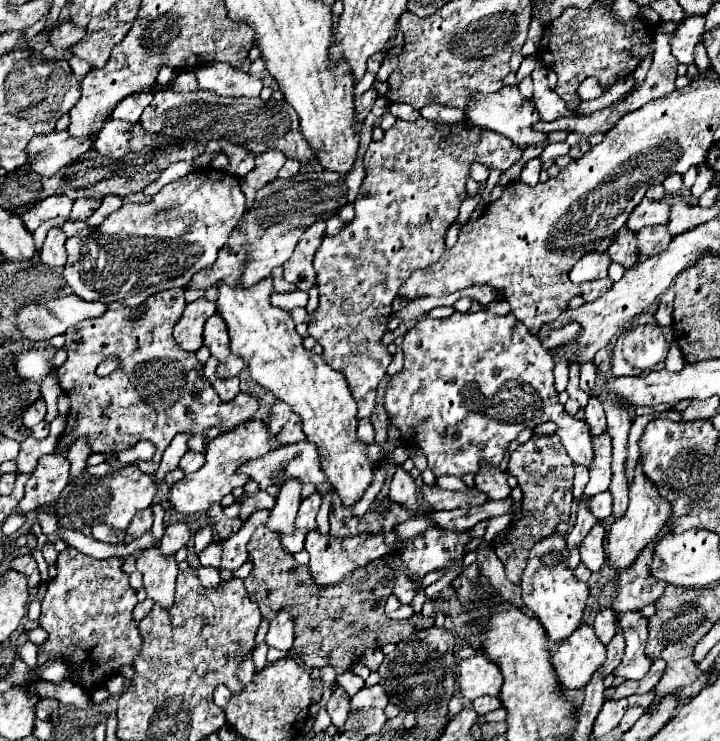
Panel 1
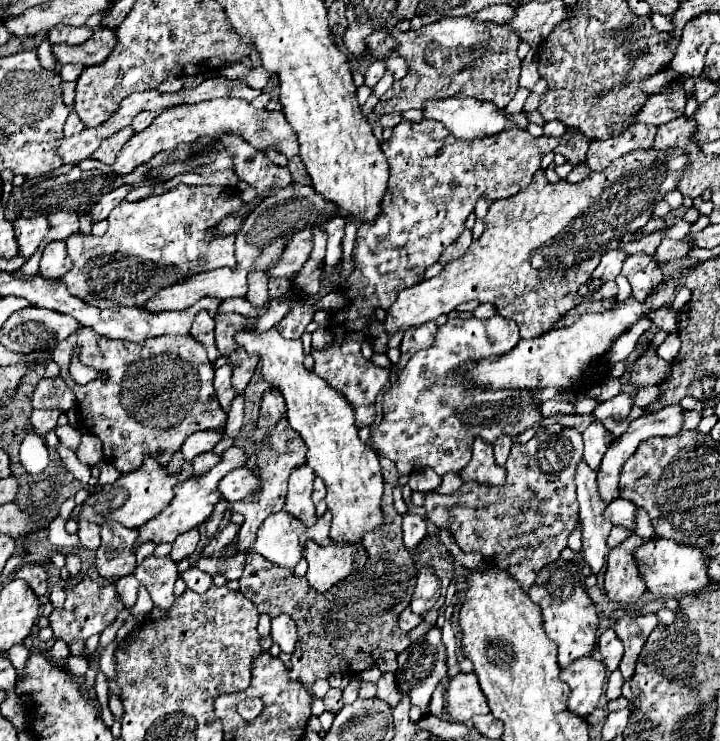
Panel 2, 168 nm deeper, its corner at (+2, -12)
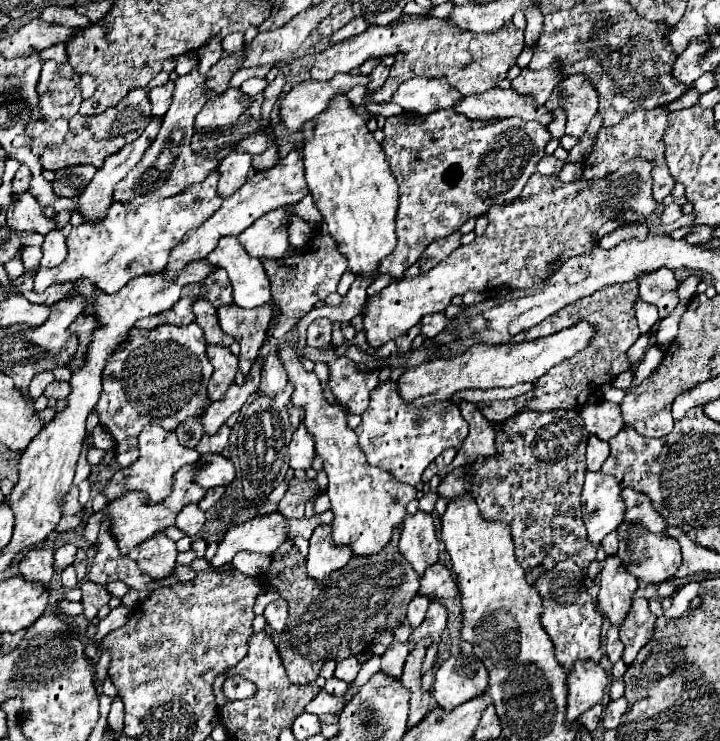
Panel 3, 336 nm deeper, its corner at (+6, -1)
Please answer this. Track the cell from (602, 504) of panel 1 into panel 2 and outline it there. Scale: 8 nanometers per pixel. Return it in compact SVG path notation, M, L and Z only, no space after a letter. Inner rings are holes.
M617 498L609 504L609 508L605 510L605 516L609 516L609 520L613 520L613 524L627 528L631 534L635 534L635 514L637 508L633 502Z

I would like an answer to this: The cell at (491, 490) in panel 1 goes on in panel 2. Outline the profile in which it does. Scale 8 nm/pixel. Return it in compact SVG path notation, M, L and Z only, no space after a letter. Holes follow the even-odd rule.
M475 440L473 442L473 458L469 460L469 464L465 468L461 468L461 478L463 482L485 482L485 484L493 484L499 486L505 482L505 468L501 468L495 458L493 458L493 446L483 442L483 440Z

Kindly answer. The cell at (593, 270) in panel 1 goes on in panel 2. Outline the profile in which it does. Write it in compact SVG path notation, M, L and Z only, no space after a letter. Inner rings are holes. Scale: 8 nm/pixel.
M609 250L601 258L601 264L595 268L593 276L605 276L605 282L615 280L619 276L619 272L621 272L621 266L623 266L625 258L627 258L627 254L623 250Z

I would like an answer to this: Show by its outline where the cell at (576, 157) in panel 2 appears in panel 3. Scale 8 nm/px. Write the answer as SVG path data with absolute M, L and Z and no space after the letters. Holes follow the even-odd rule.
M573 75L559 83L553 91L553 95L544 104L550 111L552 101L559 101L557 107L563 107L567 113L567 129L565 133L569 137L581 139L589 121L597 113L597 93L595 89L579 75Z

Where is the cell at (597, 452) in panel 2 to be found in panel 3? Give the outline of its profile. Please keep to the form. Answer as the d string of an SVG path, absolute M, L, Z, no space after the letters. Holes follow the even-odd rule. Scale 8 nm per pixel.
M589 435L587 453L585 453L585 457L587 457L587 469L589 471L599 471L601 465L605 463L607 455L609 455L609 445L605 441L601 441L599 437Z

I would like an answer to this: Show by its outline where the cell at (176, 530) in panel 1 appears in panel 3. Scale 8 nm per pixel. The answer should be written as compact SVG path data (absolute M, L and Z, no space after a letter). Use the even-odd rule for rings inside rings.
M187 505L177 515L177 529L181 529L187 537L195 537L205 523L205 513L197 505Z

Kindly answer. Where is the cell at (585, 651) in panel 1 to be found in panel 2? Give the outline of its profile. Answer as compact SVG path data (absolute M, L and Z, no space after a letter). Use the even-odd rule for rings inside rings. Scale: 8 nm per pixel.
M585 658L569 664L561 670L561 680L571 688L567 710L577 716L589 716L603 696L603 686L607 678L607 668L597 658Z

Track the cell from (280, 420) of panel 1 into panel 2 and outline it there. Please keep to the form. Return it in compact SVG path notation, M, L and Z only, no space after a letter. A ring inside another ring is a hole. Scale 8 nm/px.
M271 386L263 394L257 426L259 428L271 428L271 426L275 426L277 420L281 420L285 416L285 412L287 412L287 408L285 408L285 400L283 400L281 392L275 386Z

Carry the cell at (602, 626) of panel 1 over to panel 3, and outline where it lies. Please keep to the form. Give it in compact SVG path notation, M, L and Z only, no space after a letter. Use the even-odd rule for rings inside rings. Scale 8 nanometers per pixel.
M611 625L609 631L607 631L607 657L609 657L611 663L615 663L615 661L621 659L621 653L623 653L623 643L619 641L617 627Z

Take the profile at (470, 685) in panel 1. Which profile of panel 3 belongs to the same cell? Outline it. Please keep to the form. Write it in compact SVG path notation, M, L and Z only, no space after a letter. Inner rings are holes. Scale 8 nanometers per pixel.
M475 655L449 657L435 671L433 695L443 709L453 709L465 701L483 697L487 691L487 671Z

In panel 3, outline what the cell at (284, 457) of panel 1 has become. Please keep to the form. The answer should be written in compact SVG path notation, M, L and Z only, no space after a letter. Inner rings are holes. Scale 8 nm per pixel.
M205 455L205 457L199 457L197 467L199 467L199 473L197 473L195 481L201 487L205 487L205 489L211 489L211 487L217 487L217 485L227 487L235 479L233 461L223 457L223 455Z

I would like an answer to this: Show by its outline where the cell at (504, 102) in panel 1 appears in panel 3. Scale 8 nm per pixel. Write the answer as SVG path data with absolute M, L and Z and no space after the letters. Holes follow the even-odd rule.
M415 77L405 81L393 95L393 103L401 105L405 111L415 111L429 115L435 111L449 111L461 99L457 89L447 85L445 79Z

